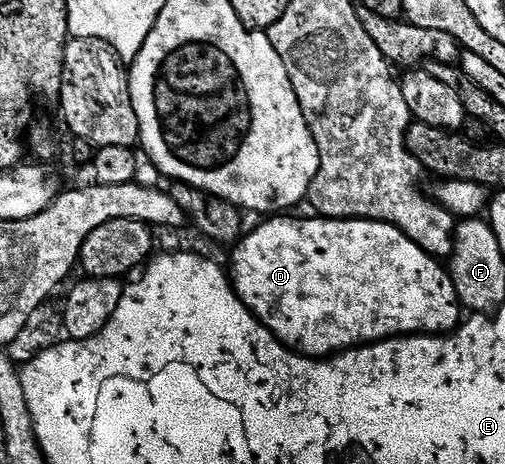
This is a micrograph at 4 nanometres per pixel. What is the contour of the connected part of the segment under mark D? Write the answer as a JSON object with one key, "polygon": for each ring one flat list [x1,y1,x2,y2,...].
{"polygon":[[274,215,263,225,258,225,254,230,247,232,237,242,234,253,234,273,232,269,232,284,238,292,238,297,247,307,250,314,259,321,276,340,282,342,287,349,292,349,303,357,325,359,335,353,344,353,347,349,372,345,375,341,389,341,392,337,407,335,446,335,458,328,464,317,462,304,458,301,456,287,452,283,447,266,437,257,429,257,427,253,408,235,404,235,395,225,383,221,340,221,333,217,309,215,310,217,290,217,294,215]]}

